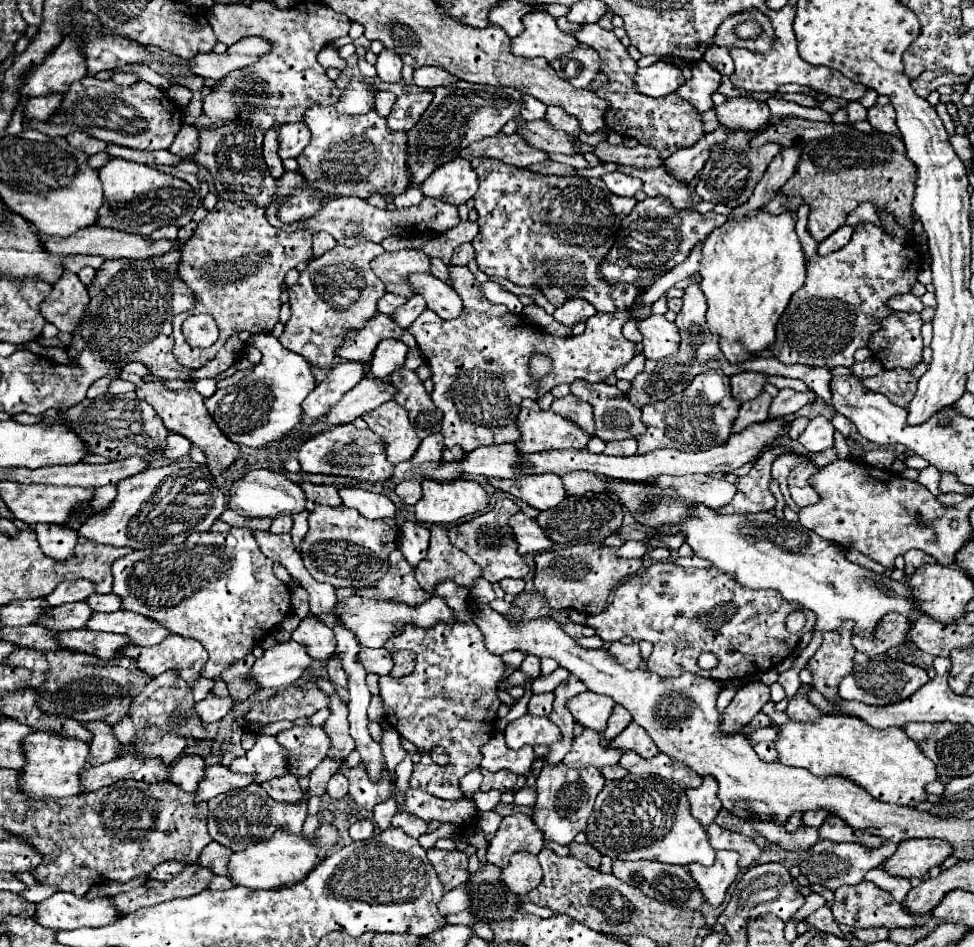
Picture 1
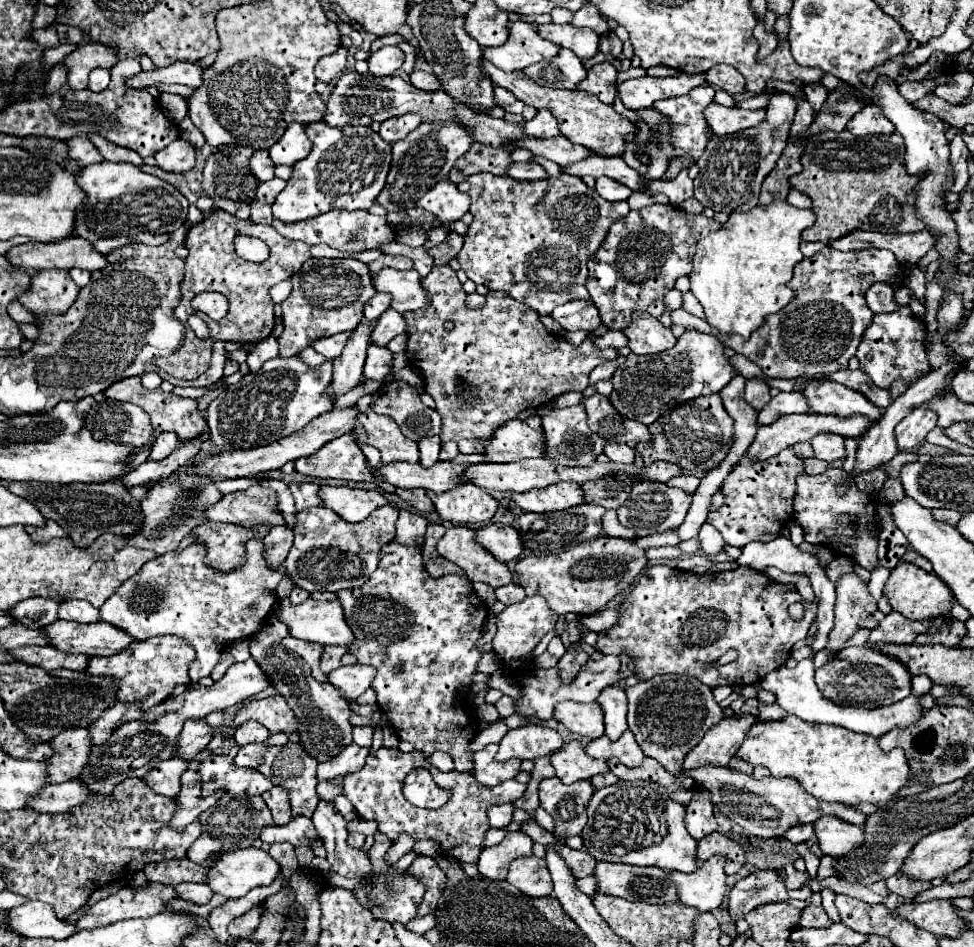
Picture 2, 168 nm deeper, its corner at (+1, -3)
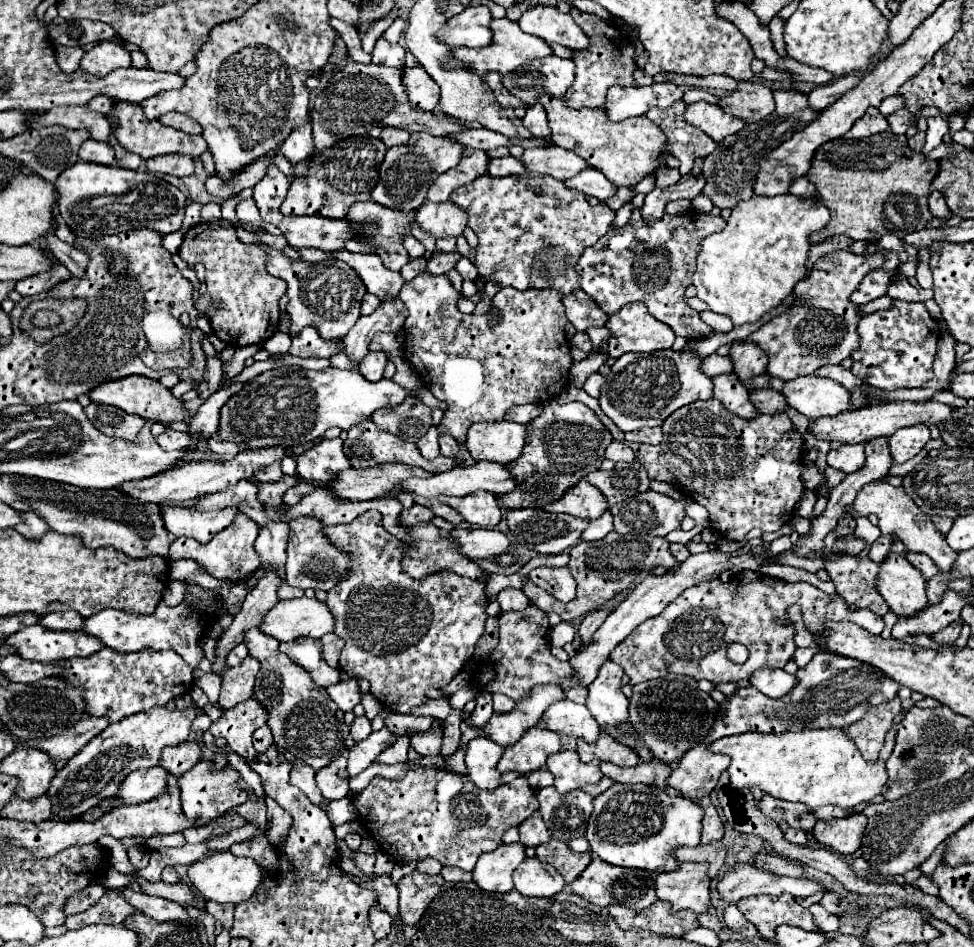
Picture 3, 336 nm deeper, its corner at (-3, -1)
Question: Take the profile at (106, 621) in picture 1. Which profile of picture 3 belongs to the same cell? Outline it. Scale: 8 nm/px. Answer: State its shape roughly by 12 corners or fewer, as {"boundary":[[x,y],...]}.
{"boundary":[[24,626],[2,642],[34,662],[90,656],[102,648],[78,630]]}

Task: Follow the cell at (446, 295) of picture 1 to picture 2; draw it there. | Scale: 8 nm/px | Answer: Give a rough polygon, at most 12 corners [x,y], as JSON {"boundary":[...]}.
{"boundary":[[416,270],[372,274],[398,312],[422,310],[430,294]]}

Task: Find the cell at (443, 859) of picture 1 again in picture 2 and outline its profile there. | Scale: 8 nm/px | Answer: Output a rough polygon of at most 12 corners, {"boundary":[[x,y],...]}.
{"boundary":[[420,854],[412,874],[426,884],[420,914],[438,906],[446,888],[446,874],[436,860]]}

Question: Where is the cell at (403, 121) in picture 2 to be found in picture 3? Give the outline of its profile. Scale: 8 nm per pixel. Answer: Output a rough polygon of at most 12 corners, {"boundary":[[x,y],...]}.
{"boundary":[[382,128],[380,140],[390,146],[404,146],[410,132]]}

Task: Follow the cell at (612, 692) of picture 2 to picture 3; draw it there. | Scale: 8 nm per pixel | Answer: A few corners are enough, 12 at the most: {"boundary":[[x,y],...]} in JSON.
{"boundary":[[608,660],[588,686],[586,706],[600,726],[628,720],[622,668]]}

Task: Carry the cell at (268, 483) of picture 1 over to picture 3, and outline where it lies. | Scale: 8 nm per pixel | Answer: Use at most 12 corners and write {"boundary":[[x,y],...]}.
{"boundary":[[160,506],[164,528],[176,538],[208,544],[232,524],[236,508],[200,512]]}

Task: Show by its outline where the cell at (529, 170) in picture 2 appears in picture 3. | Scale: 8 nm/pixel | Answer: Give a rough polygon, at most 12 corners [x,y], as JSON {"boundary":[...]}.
{"boundary":[[514,156],[490,158],[488,176],[512,176],[526,168]]}

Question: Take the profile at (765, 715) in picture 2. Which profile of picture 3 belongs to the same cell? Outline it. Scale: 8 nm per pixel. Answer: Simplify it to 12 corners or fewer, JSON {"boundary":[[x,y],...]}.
{"boundary":[[814,654],[770,698],[736,688],[700,742],[844,728],[900,690],[870,664]]}

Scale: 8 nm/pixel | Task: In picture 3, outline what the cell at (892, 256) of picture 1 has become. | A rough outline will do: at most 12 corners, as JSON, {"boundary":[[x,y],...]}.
{"boundary":[[834,252],[746,338],[794,380],[858,348],[850,294],[880,256]]}

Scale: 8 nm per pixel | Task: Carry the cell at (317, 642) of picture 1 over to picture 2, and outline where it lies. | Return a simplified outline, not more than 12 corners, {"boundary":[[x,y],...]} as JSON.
{"boundary":[[284,638],[284,646],[300,654],[312,668],[312,676],[326,682],[320,670],[324,646],[316,642]]}

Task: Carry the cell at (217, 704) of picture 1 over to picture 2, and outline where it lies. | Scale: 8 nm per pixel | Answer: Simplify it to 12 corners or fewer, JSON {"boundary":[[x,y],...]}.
{"boundary":[[186,720],[178,738],[176,756],[194,756],[212,740],[212,726]]}

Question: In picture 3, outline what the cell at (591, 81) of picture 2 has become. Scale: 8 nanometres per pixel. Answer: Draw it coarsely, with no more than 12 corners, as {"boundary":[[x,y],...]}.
{"boundary":[[570,10],[590,38],[576,50],[570,108],[600,108],[614,84],[634,86],[634,50],[596,14]]}

